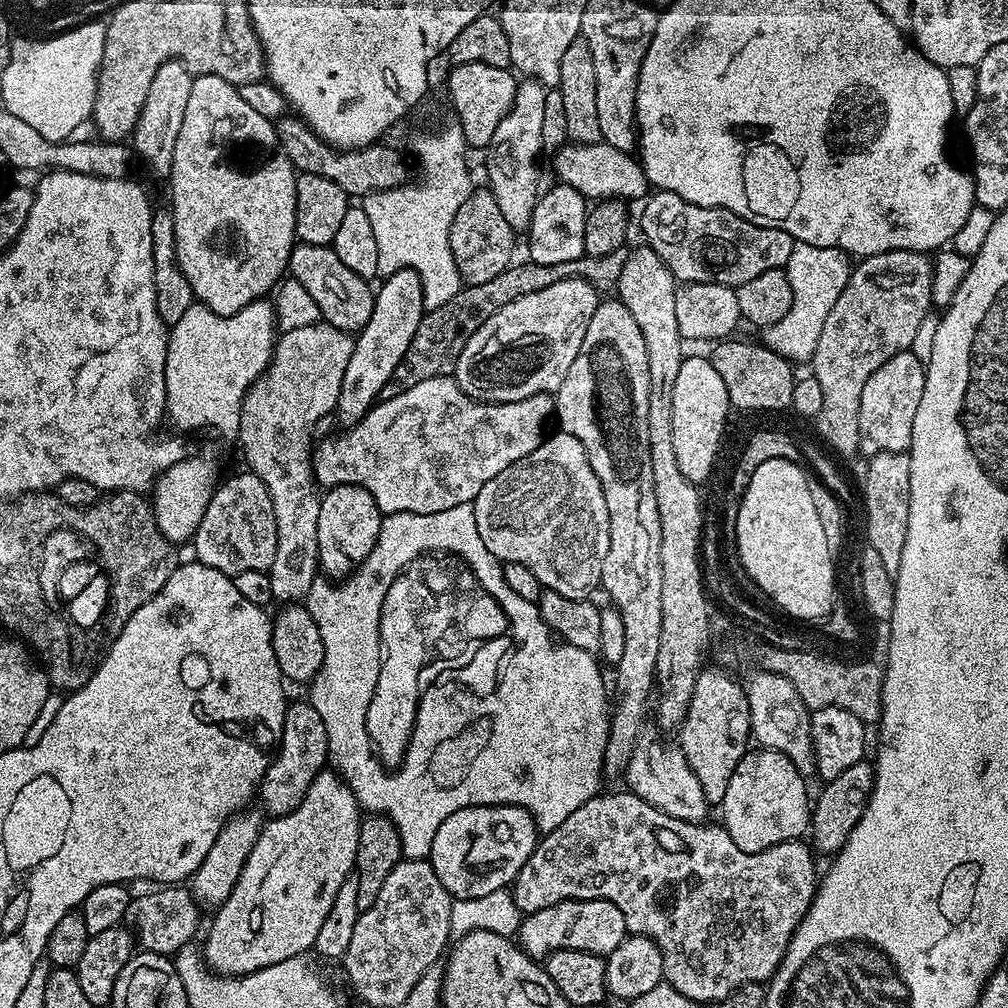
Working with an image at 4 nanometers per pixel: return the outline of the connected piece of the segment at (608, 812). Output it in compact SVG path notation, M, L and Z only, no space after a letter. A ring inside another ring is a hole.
M621 790L621 792L608 792L598 794L587 800L558 830L547 833L537 843L536 849L530 854L530 858L518 870L516 879L510 885L512 900L521 913L537 912L546 906L554 906L563 900L605 900L614 902L618 910L622 910L622 918L626 918L626 926L629 933L634 936L650 938L662 950L662 966L664 967L664 980L684 994L686 998L693 1000L699 1006L712 1006L717 1001L726 999L736 992L744 983L760 983L772 979L772 975L778 970L782 958L786 954L788 944L792 941L792 934L802 922L802 918L808 913L813 898L816 897L818 887L818 872L816 876L816 860L813 849L803 839L787 840L778 846L770 846L761 852L743 852L734 846L730 834L724 827L703 822L691 824L688 821L680 821L670 817L662 810L647 804L642 798L638 798L633 792Z

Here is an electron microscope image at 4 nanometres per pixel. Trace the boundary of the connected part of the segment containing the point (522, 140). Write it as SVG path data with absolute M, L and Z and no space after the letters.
M521 79L516 85L512 109L498 122L498 130L494 130L492 143L486 149L488 155L488 181L487 187L494 194L498 207L502 209L502 218L510 222L514 230L527 229L528 223L532 221L532 211L538 197L541 195L540 172L536 169L536 159L542 155L542 110L546 106L546 94L549 89L539 84L536 80Z

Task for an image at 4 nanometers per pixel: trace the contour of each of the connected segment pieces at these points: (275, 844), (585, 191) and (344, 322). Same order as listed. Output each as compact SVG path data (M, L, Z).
M319 772L310 790L306 790L306 798L302 798L293 812L269 819L261 827L254 850L250 850L250 858L246 858L246 866L242 866L242 874L230 898L215 909L213 916L216 917L202 943L204 963L221 976L245 976L266 966L276 966L278 962L303 957L304 951L315 945L318 930L322 930L322 922L326 922L326 914L330 914L330 906L334 906L342 882L353 875L361 819L360 803L340 773Z
M569 142L555 153L554 160L556 160L555 179L578 190L589 201L619 198L625 202L633 202L632 200L640 202L649 195L650 185L644 168L632 152L614 150L614 146L603 142L598 144Z
M297 243L288 259L288 269L289 275L306 287L325 323L349 334L359 333L366 326L373 313L375 291L369 281L343 265L338 254L329 245Z

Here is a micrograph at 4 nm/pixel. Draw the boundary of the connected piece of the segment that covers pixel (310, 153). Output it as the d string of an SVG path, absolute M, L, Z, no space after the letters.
M285 114L275 121L275 139L281 155L291 162L297 173L319 174L329 178L342 188L350 198L363 198L370 193L397 188L409 183L408 164L396 148L387 148L384 142L369 144L362 148L337 149L325 143L299 117Z

